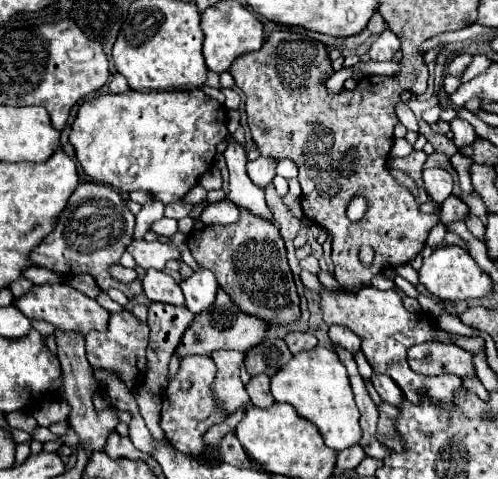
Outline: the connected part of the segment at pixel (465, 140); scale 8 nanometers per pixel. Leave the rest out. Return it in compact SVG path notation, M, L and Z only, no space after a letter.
M453 119L451 121L451 131L453 131L453 143L457 147L465 147L465 145L471 145L475 139L477 139L477 133L475 129L463 121L463 119Z

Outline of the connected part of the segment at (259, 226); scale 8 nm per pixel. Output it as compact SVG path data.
M243 209L241 219L233 225L207 225L201 231L193 229L187 235L187 247L201 267L213 271L219 287L243 313L255 315L269 325L291 325L301 317L285 245L273 223Z

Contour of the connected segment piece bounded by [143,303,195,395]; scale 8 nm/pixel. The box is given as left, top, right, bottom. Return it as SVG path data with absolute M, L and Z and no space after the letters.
M151 303L149 307L149 371L145 371L145 385L157 393L163 395L167 387L167 365L171 355L175 353L185 329L193 321L193 313L185 307L165 305L165 303Z

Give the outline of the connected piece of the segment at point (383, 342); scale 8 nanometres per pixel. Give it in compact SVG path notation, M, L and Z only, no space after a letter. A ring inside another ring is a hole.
M363 287L355 293L345 293L345 291L331 293L323 289L321 291L321 311L323 311L323 319L327 325L345 325L363 341L361 351L367 355L367 361L373 367L373 371L389 375L401 387L401 391L405 393L409 401L421 403L419 389L425 387L429 391L429 397L445 405L453 399L453 391L461 387L461 379L457 375L425 377L425 375L411 371L407 363L407 349L417 343L433 341L435 325L431 325L431 317L425 313L415 313L415 315L409 313L403 307L401 295L397 291L393 289L379 291L375 287Z

